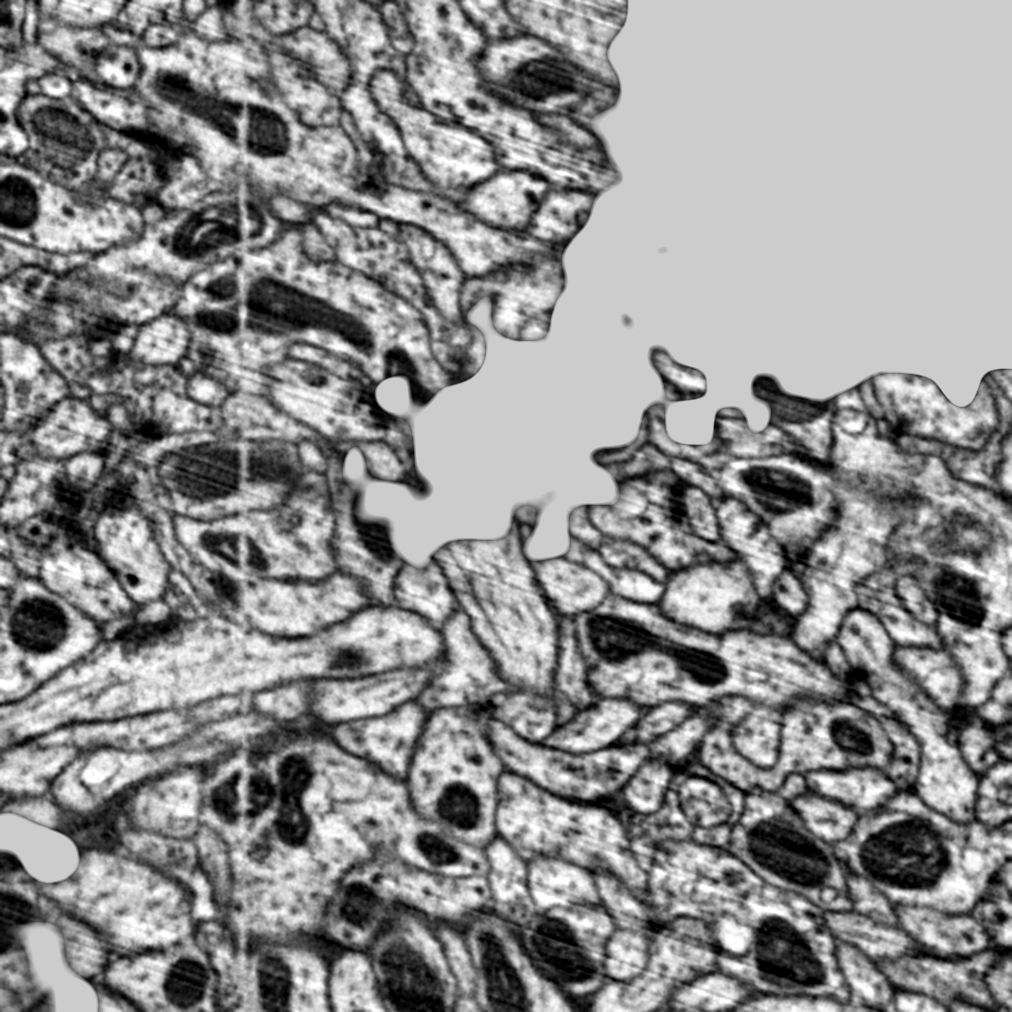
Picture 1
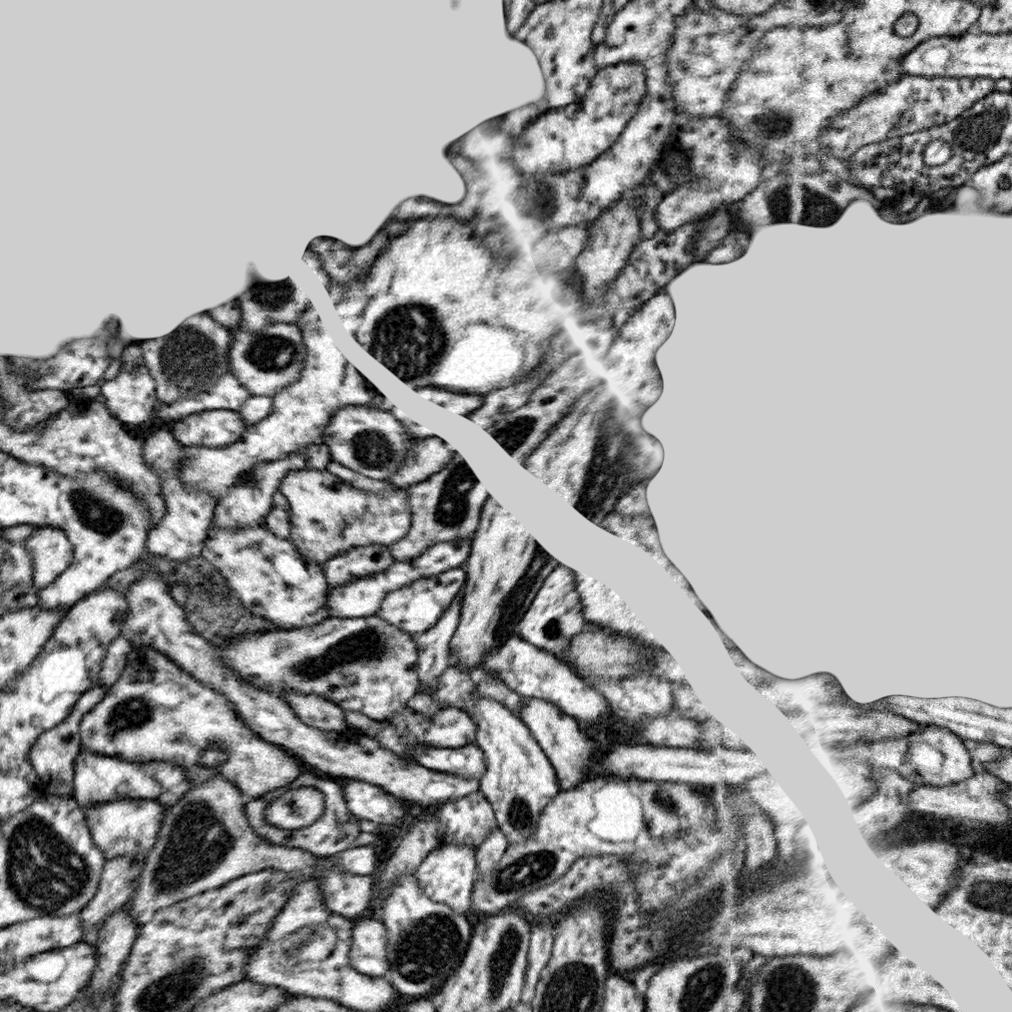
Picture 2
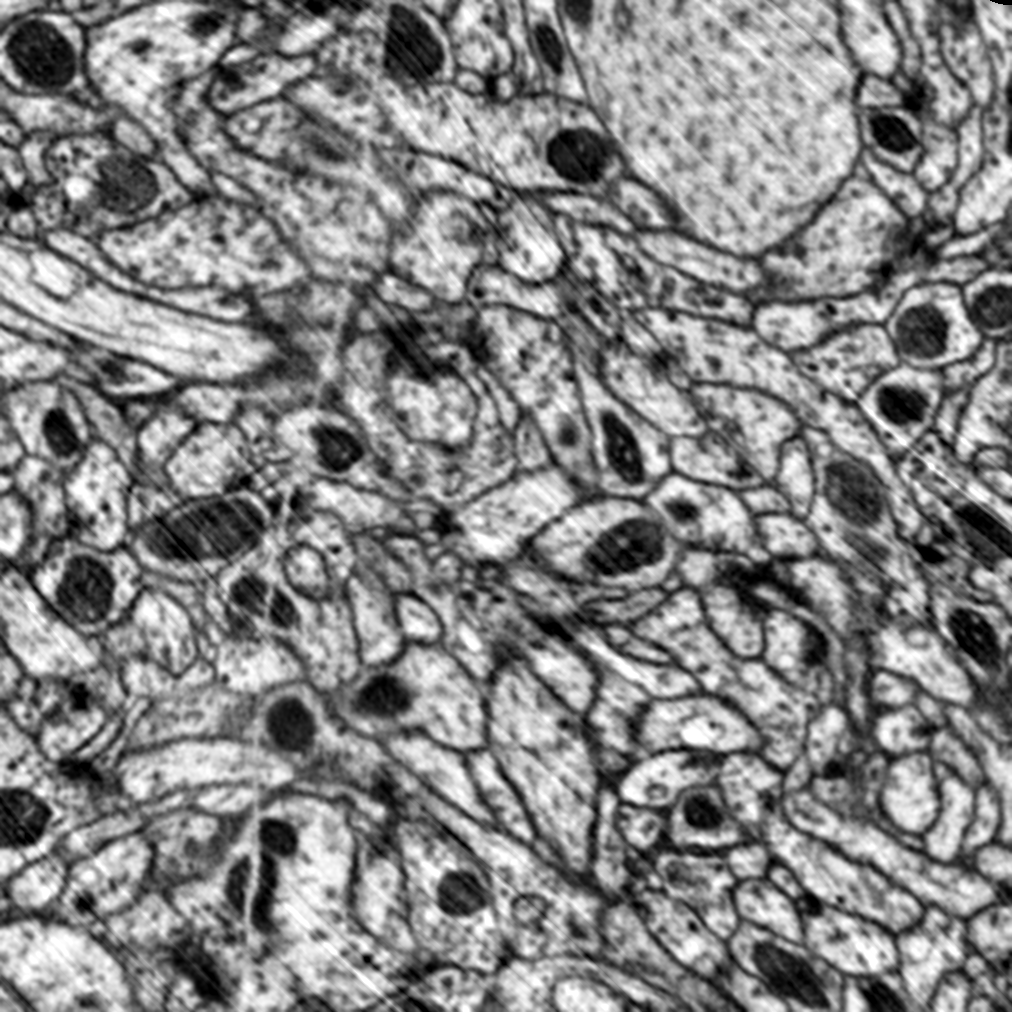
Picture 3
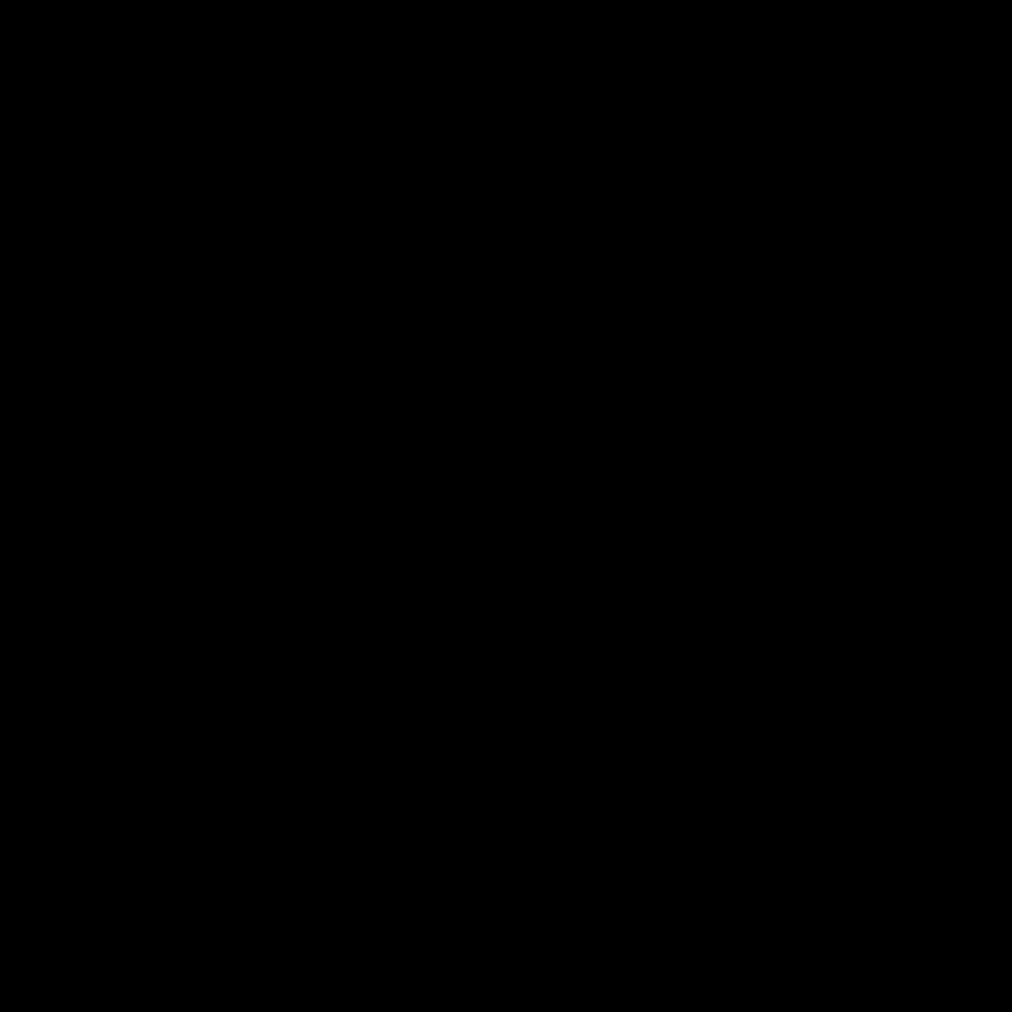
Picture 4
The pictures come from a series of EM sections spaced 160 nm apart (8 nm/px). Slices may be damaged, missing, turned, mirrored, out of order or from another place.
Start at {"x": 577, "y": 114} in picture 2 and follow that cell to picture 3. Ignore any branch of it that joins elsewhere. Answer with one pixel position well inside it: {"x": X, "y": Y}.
{"x": 527, "y": 242}

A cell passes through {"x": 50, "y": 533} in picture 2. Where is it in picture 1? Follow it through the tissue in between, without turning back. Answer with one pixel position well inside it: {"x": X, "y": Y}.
{"x": 908, "y": 588}

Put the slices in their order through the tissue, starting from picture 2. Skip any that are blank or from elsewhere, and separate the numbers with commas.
2, 1, 3

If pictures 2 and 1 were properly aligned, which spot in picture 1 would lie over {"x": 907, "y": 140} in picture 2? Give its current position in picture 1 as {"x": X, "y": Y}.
{"x": 147, "y": 148}

